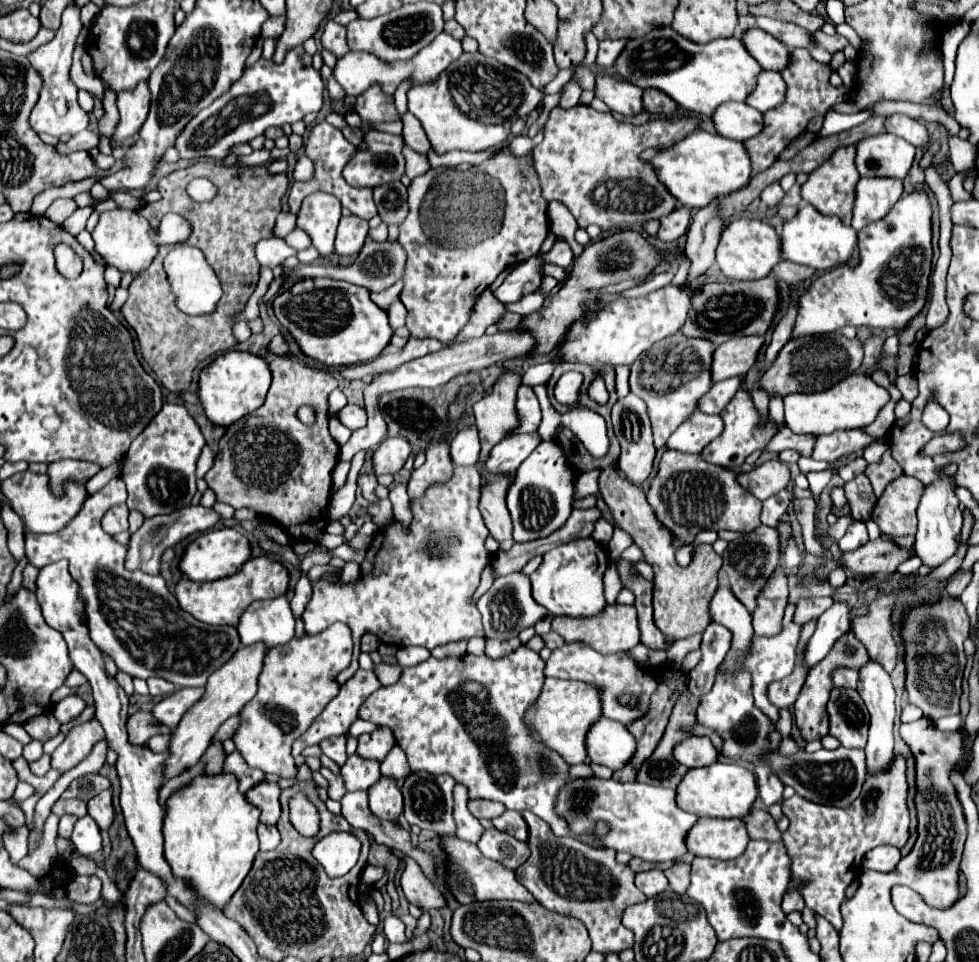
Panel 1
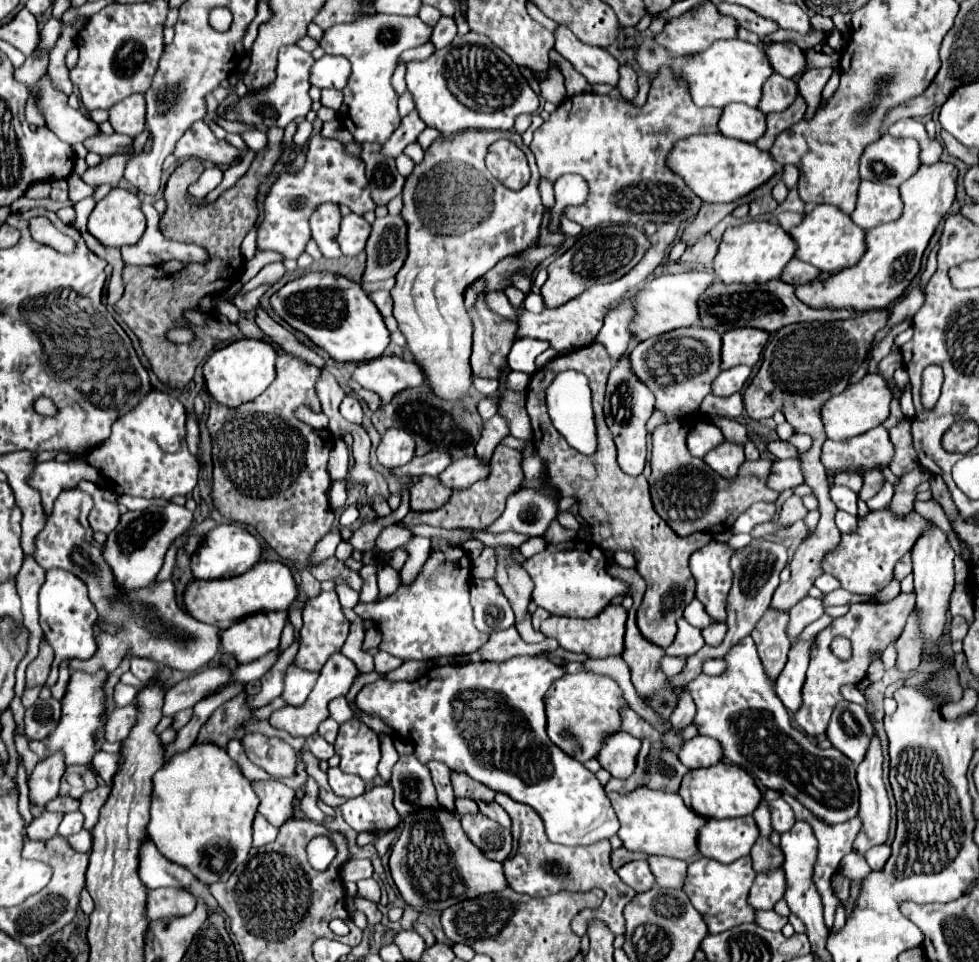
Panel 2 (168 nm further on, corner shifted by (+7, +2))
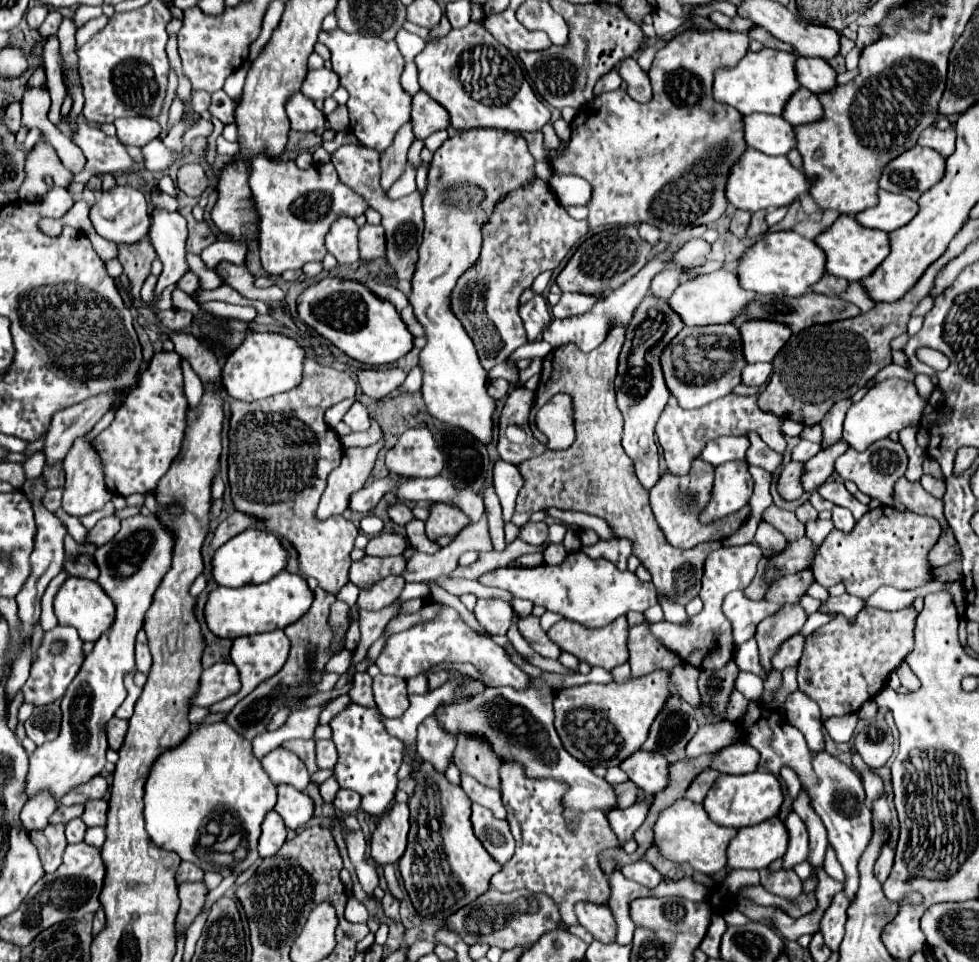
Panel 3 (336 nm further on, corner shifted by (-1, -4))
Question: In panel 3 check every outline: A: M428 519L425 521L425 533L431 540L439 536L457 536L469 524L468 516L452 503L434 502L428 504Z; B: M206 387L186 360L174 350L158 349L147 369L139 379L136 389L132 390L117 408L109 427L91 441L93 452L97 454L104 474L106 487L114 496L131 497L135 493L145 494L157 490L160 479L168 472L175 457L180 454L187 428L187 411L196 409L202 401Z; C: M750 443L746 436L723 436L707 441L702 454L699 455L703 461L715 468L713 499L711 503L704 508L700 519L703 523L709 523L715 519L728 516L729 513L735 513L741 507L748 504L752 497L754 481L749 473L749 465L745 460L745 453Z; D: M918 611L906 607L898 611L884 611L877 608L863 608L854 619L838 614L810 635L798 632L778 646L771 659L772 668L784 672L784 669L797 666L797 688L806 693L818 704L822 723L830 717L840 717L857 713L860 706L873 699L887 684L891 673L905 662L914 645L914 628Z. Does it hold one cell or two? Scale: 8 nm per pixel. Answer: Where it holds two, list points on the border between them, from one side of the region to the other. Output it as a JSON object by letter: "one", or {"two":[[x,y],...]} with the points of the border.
{"A":"one","B":{"two":[[181,360],[182,390],[189,408]]},"C":{"two":[[744,460],[727,460],[714,467]]},"D":{"two":[[806,636],[802,651],[797,665]]}}

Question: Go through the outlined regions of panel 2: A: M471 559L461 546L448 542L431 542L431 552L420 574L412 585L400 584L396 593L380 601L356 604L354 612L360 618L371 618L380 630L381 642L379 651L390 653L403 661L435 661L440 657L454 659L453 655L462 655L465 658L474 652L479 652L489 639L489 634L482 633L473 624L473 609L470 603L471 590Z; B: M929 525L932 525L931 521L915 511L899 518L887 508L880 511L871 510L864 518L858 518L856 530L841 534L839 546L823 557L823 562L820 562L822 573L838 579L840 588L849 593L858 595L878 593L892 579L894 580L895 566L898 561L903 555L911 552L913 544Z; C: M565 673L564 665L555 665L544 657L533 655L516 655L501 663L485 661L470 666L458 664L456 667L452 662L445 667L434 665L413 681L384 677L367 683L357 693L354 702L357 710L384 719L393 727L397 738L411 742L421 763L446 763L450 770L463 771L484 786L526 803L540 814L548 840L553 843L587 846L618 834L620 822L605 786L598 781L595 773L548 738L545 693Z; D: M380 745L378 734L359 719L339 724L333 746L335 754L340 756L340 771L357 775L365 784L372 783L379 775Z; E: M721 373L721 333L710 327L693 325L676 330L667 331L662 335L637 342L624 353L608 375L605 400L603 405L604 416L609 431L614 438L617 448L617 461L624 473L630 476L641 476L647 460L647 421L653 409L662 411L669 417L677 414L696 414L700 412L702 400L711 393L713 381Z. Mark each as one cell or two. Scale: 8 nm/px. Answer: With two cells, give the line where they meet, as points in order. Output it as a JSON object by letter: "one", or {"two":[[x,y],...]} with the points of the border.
{"A":"one","B":"one","C":"one","D":"one","E":{"two":[[628,351],[631,371],[651,392],[655,400],[655,408]]}}

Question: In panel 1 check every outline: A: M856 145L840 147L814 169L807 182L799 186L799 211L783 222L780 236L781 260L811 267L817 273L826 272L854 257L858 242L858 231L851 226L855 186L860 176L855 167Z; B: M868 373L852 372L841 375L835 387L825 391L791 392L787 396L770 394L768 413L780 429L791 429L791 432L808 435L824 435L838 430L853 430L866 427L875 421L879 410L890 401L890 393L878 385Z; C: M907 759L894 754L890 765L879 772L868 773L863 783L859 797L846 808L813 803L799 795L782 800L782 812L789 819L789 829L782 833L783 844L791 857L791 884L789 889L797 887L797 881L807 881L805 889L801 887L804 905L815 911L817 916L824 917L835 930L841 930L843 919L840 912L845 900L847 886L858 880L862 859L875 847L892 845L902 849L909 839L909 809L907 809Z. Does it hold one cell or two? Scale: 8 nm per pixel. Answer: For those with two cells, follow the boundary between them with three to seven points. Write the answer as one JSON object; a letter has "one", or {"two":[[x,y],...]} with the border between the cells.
{"A":{"two":[[803,203],[809,203],[823,214],[835,215],[844,224],[850,226]]},"B":{"two":[[784,396],[782,399],[783,419],[786,425]]},"C":"one"}

